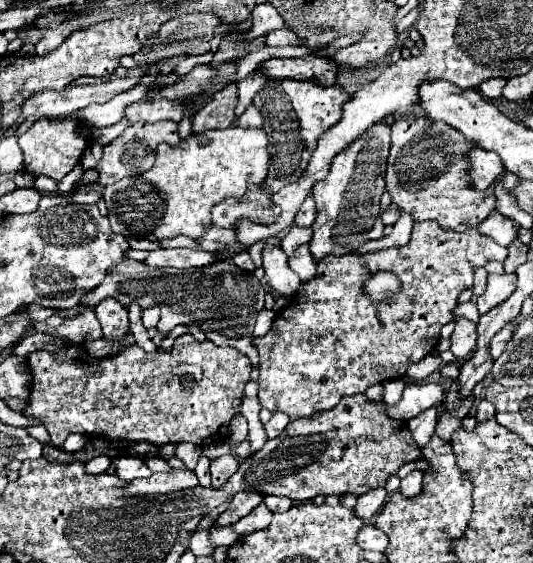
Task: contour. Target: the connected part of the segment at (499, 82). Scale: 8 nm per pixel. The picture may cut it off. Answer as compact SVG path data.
M503 77L487 79L487 81L483 81L483 83L479 85L479 89L481 89L483 97L487 97L487 99L497 99L497 97L501 97L505 83L507 83L507 79L503 79Z

